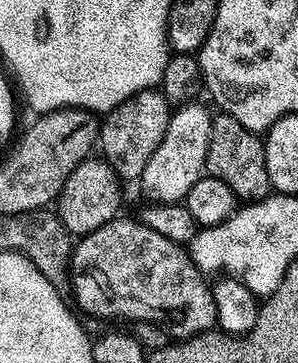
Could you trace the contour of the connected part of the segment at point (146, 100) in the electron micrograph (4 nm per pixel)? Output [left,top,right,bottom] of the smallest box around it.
[100,90,172,181]

